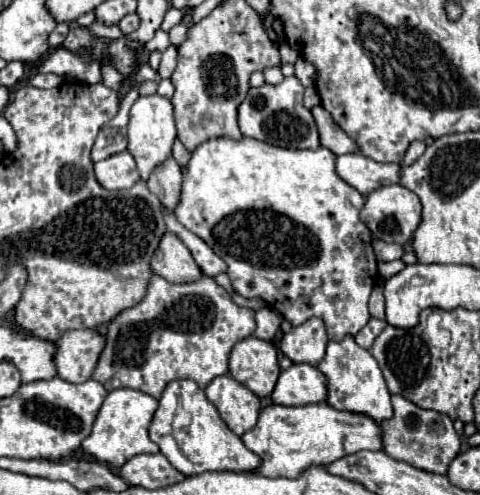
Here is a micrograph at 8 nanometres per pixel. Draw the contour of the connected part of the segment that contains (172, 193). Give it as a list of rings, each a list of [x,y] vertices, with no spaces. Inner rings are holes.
[[[172,156],[166,158],[166,162],[154,168],[150,178],[146,180],[146,186],[152,194],[160,198],[160,202],[166,208],[174,210],[174,206],[180,200],[180,186],[182,186],[182,170],[178,162]]]

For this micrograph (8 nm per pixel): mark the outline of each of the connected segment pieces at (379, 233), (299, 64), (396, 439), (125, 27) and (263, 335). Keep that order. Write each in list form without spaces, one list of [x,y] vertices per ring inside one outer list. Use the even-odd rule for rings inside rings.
[[[390,184],[364,196],[360,218],[370,228],[374,238],[384,242],[394,242],[394,244],[406,244],[412,240],[412,232],[420,224],[420,212],[422,212],[422,204],[414,192],[406,190],[400,184]]]
[[[298,58],[296,60],[296,78],[304,84],[304,86],[314,86],[316,84],[316,68],[310,64],[310,62],[306,62],[306,58]]]
[[[398,394],[392,396],[392,406],[394,406],[394,416],[382,422],[384,452],[394,460],[408,462],[414,468],[434,472],[434,474],[446,474],[452,458],[460,450],[460,436],[456,434],[450,416],[440,414],[436,410],[424,410]]]
[[[128,14],[126,18],[122,18],[122,20],[118,22],[118,28],[122,30],[122,34],[134,32],[134,30],[138,28],[138,14]]]
[[[262,308],[256,312],[256,332],[254,336],[260,340],[272,340],[278,332],[282,316],[274,308]]]

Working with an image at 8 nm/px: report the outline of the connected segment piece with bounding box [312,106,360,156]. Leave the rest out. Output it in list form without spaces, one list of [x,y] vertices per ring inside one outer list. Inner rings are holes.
[[[322,106],[312,108],[312,114],[316,118],[316,126],[320,132],[320,144],[324,148],[332,150],[338,156],[348,154],[348,152],[360,152],[358,144],[332,120],[332,116]]]

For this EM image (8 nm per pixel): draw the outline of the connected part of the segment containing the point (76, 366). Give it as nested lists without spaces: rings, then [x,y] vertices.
[[[88,328],[66,330],[58,340],[54,340],[54,346],[56,376],[66,382],[86,382],[104,350],[104,336]]]

